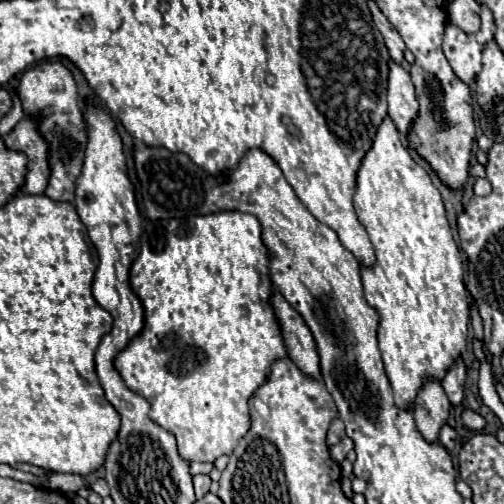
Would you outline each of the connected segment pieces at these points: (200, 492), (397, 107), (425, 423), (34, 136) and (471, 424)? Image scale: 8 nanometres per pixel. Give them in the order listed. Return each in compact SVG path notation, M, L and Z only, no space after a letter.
M193 476L193 488L195 488L195 496L197 500L201 500L207 492L209 492L209 486L211 486L211 478L209 476Z
M389 60L387 102L389 102L389 118L393 120L393 124L397 126L397 130L401 134L407 134L417 116L419 104L415 98L415 90L413 90L409 72L393 60Z
M427 382L417 396L417 404L413 410L419 432L425 440L437 442L441 426L447 424L451 404L441 388L441 382Z
M23 116L23 120L3 136L5 144L17 152L25 152L29 158L29 172L21 192L43 194L49 182L49 144L39 132L39 120L35 116Z
M465 410L465 412L463 412L463 424L465 424L469 430L475 430L475 432L485 428L483 416L479 416L479 414L473 412L473 410Z

